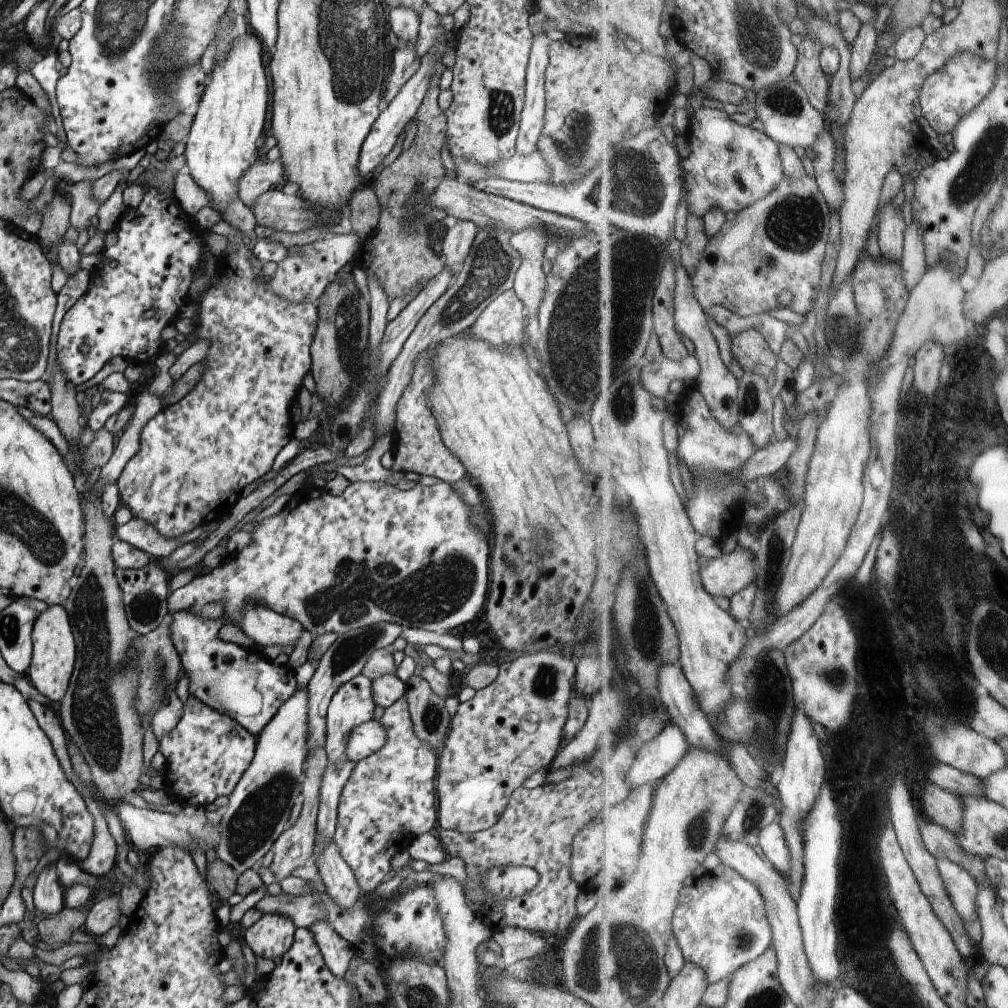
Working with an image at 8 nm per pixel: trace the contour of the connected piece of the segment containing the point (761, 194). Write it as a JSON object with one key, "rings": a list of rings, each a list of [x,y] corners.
{"rings":[[[703,107],[694,114],[691,121],[692,154],[683,160],[687,176],[688,208],[691,215],[706,217],[713,209],[723,209],[737,214],[757,204],[768,195],[773,194],[787,178],[785,160],[782,155],[782,143],[769,136],[766,131],[756,130],[751,125],[739,123],[735,116],[726,110],[714,110]]]}

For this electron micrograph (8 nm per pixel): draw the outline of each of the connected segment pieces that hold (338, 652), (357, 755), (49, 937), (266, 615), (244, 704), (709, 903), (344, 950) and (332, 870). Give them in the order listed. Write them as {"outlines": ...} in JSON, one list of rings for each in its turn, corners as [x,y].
{"outlines":[[[[382,621],[349,630],[337,635],[335,642],[315,663],[315,672],[307,684],[310,702],[308,702],[308,740],[306,740],[306,746],[308,746],[309,752],[325,746],[328,707],[338,687],[362,672],[368,658],[372,656],[372,651],[390,647],[394,640],[401,636],[402,629],[403,627],[399,624]]],[[[370,720],[366,724],[356,726],[350,732],[344,754],[348,756],[348,760],[357,763],[368,758],[370,754],[378,752],[386,744],[386,740],[388,740],[388,734],[386,734],[386,728],[382,726],[382,722]]],[[[87,904],[74,910],[64,907],[60,912],[57,912],[55,916],[52,916],[52,918],[37,920],[38,932],[41,939],[48,944],[56,945],[56,948],[59,948],[62,944],[67,944],[76,930],[84,929],[86,917],[91,908],[92,906]]],[[[248,604],[239,626],[258,646],[295,646],[304,629],[299,622],[264,606]]],[[[184,609],[170,614],[167,618],[170,627],[170,638],[178,653],[181,672],[188,678],[188,692],[202,704],[210,706],[220,714],[226,714],[242,725],[250,734],[256,738],[262,729],[272,720],[276,711],[296,692],[296,672],[291,666],[278,666],[273,660],[245,648],[237,643],[223,641],[219,636],[220,628],[228,622],[227,618],[221,616],[216,619],[202,618],[198,614],[192,614],[190,610]]],[[[724,862],[685,888],[675,916],[675,934],[684,948],[688,963],[696,962],[702,966],[712,983],[734,975],[743,966],[764,956],[775,943],[775,932],[770,922],[766,894],[750,878],[746,878]]],[[[318,922],[309,926],[314,934],[314,940],[320,948],[326,966],[336,978],[346,981],[346,972],[352,957],[356,955],[354,947],[350,942],[346,942],[338,932],[328,924],[328,922]]],[[[333,840],[328,842],[328,846],[324,846],[322,854],[315,856],[313,860],[318,867],[319,876],[332,900],[344,910],[354,906],[354,902],[357,902],[362,895],[362,890],[350,866],[342,860],[340,850],[336,848]]]]}

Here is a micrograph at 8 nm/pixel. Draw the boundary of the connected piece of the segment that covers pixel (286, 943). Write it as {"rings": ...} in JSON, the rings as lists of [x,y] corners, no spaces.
{"rings":[[[264,914],[244,931],[246,944],[260,958],[276,958],[292,946],[297,926],[286,914]]]}

